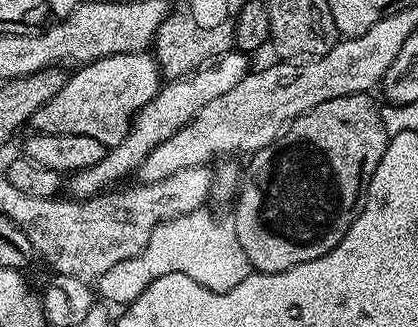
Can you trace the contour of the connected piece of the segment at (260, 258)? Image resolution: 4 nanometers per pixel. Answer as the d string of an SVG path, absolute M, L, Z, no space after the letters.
M366 93L332 97L332 101L324 101L312 109L308 109L300 117L296 117L286 126L286 130L278 138L273 139L268 146L261 147L249 156L250 164L247 165L246 172L243 170L240 175L240 190L236 195L238 204L234 207L232 218L236 237L240 237L240 245L244 249L244 257L248 257L251 268L255 272L280 273L292 269L296 265L304 265L304 261L316 261L320 257L324 257L324 253L336 249L336 245L342 240L344 233L348 233L354 216L360 210L360 204L366 194L366 185L370 182L372 173L376 173L376 165L380 165L380 157L384 157L384 149L388 142L388 136L382 124L382 112L379 104L374 104L370 98L371 96Z

